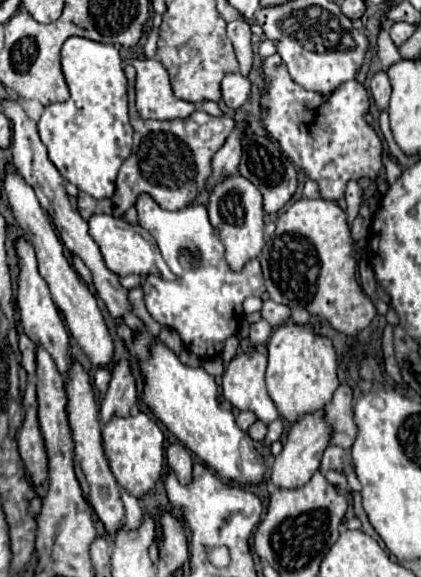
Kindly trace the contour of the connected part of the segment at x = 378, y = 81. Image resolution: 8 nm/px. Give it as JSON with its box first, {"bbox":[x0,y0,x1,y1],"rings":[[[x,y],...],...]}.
{"bbox":[370,71,390,111],"rings":[[[384,71],[376,73],[370,83],[370,93],[374,97],[374,103],[380,111],[388,111],[388,99],[390,99],[390,81]]]}

